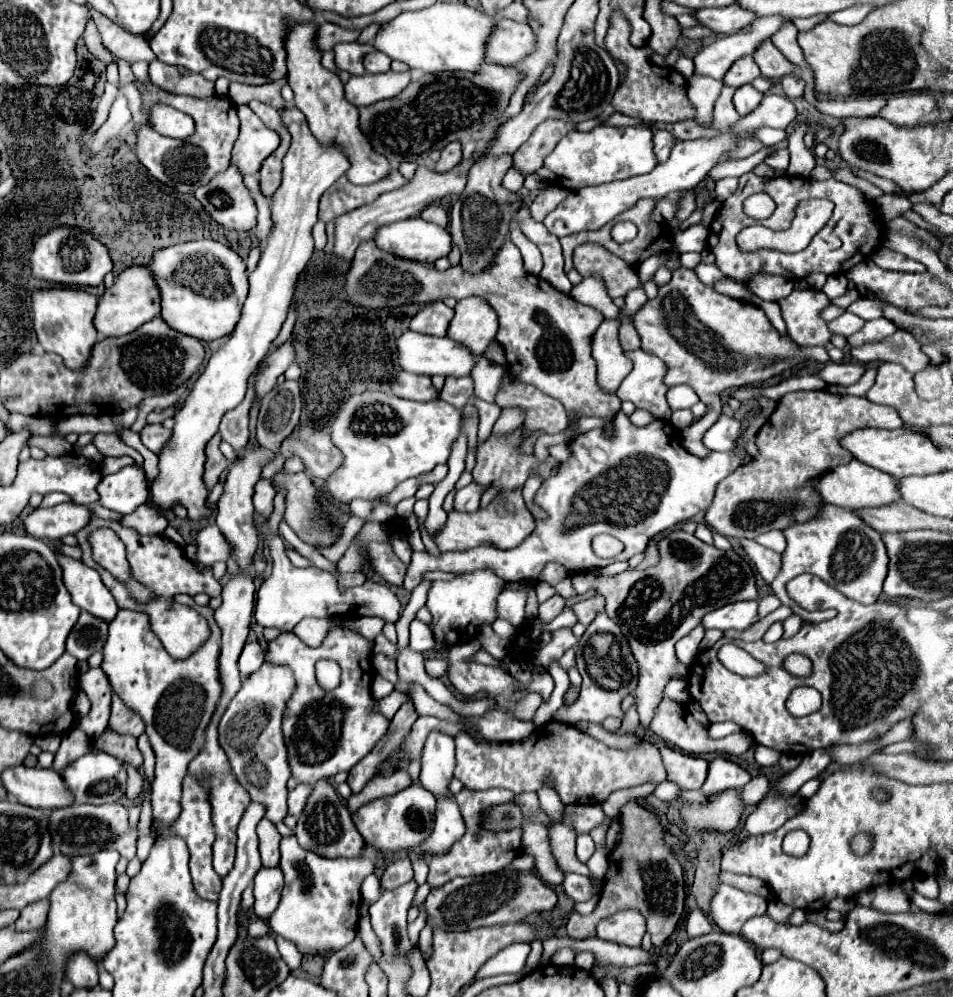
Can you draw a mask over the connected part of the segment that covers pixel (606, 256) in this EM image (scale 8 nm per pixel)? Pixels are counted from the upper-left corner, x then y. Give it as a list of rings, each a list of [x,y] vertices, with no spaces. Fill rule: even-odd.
[[[582,245],[575,249],[573,265],[582,277],[600,275],[612,299],[624,297],[630,289],[642,287],[638,273],[600,245]]]

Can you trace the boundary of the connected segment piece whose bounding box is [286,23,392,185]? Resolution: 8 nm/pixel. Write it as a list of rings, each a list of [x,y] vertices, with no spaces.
[[[292,25],[286,51],[288,51],[288,83],[294,91],[294,105],[306,115],[310,131],[322,145],[338,145],[342,153],[350,161],[350,169],[346,177],[354,185],[370,185],[386,179],[390,171],[390,163],[384,155],[372,151],[370,143],[358,129],[358,109],[348,103],[344,97],[344,83],[340,77],[320,65],[320,55],[316,55],[316,47],[312,47],[312,35],[316,35],[316,25]]]

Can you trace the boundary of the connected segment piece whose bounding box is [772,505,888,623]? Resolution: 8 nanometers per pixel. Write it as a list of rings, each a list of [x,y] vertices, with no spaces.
[[[826,505],[822,507],[820,515],[812,523],[792,525],[784,531],[784,535],[786,535],[788,547],[784,551],[782,571],[772,583],[772,591],[784,605],[788,605],[796,615],[800,615],[802,621],[820,623],[820,621],[832,619],[836,611],[810,613],[788,597],[786,583],[800,573],[818,575],[830,587],[838,589],[848,599],[856,599],[862,605],[876,603],[876,599],[882,593],[882,583],[888,573],[888,553],[886,553],[882,535],[876,529],[868,527],[868,523],[864,523],[854,511],[848,511],[836,505]]]

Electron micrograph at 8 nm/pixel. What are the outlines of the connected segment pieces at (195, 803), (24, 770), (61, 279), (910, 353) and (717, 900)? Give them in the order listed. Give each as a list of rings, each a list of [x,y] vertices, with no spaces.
[[[188,775],[184,779],[184,795],[182,795],[182,813],[178,817],[178,821],[166,831],[166,833],[174,833],[178,837],[182,837],[190,849],[190,871],[192,871],[192,881],[194,881],[194,889],[200,897],[208,899],[208,901],[216,901],[220,895],[220,883],[222,879],[216,875],[216,871],[212,869],[212,843],[214,843],[214,827],[212,827],[212,819],[210,819],[210,803],[208,803],[208,789],[204,787],[202,781],[198,781],[196,777]]]
[[[12,767],[2,775],[8,793],[28,807],[58,809],[74,803],[72,791],[64,783],[62,775],[54,769],[40,767]]]
[[[58,227],[50,235],[40,237],[34,243],[30,263],[36,279],[64,287],[96,287],[104,281],[104,275],[112,271],[112,261],[106,247],[90,233],[68,227]]]
[[[898,329],[892,337],[880,343],[868,343],[864,347],[852,349],[852,359],[860,363],[894,361],[904,365],[904,369],[910,373],[918,373],[926,367],[932,367],[932,361],[922,353],[920,343],[904,329]]]
[[[720,883],[712,899],[712,921],[726,933],[740,933],[740,927],[754,915],[766,913],[766,899]]]

